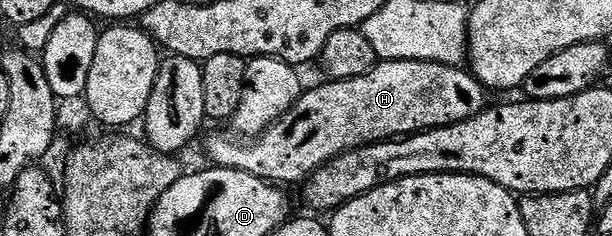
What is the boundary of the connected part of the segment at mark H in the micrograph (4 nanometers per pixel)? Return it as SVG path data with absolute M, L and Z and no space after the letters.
M378 62L366 75L354 79L325 81L322 82L322 87L317 87L314 91L306 90L291 110L286 111L276 123L250 142L253 143L250 147L236 147L233 143L225 143L223 136L213 135L205 151L213 158L211 160L216 166L234 167L237 171L246 171L274 185L286 185L285 183L301 185L324 163L330 163L344 151L353 151L356 147L364 147L367 143L407 137L417 132L473 119L478 112L484 110L487 91L480 80L469 77L463 85L463 93L456 93L455 90L443 87L437 82L433 71L434 68L427 63Z

